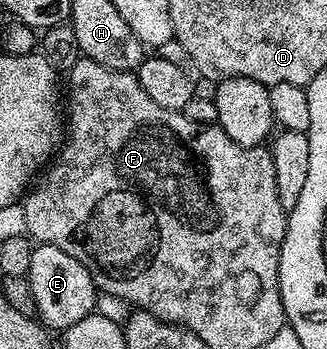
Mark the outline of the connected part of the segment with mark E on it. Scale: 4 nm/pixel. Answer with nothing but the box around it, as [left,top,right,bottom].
[27,243,99,333]

